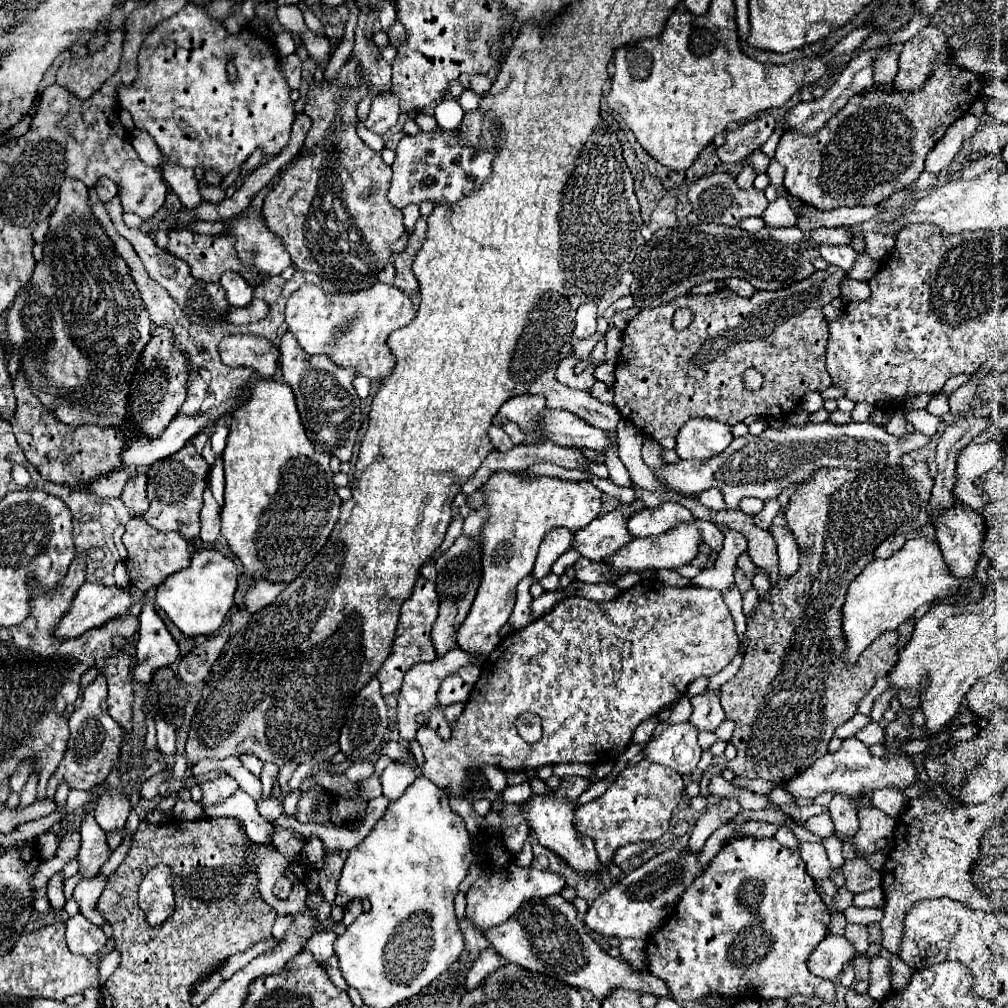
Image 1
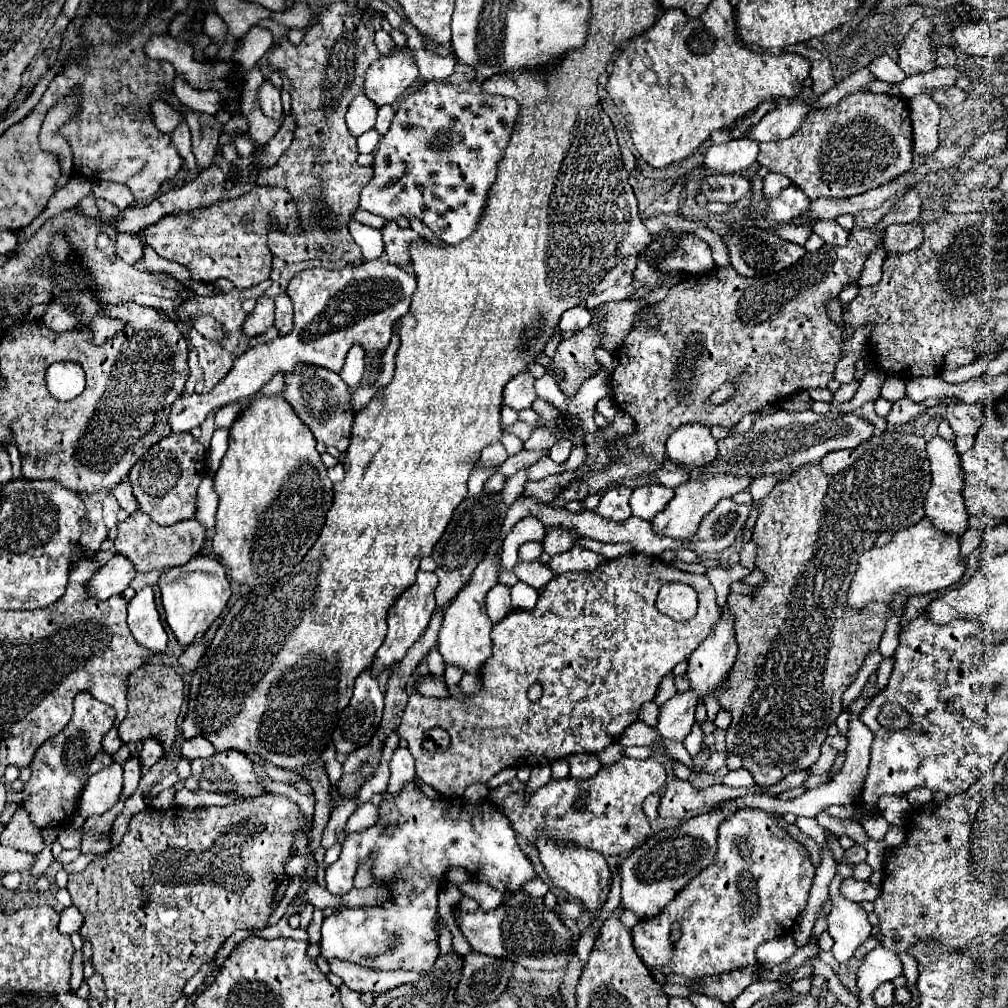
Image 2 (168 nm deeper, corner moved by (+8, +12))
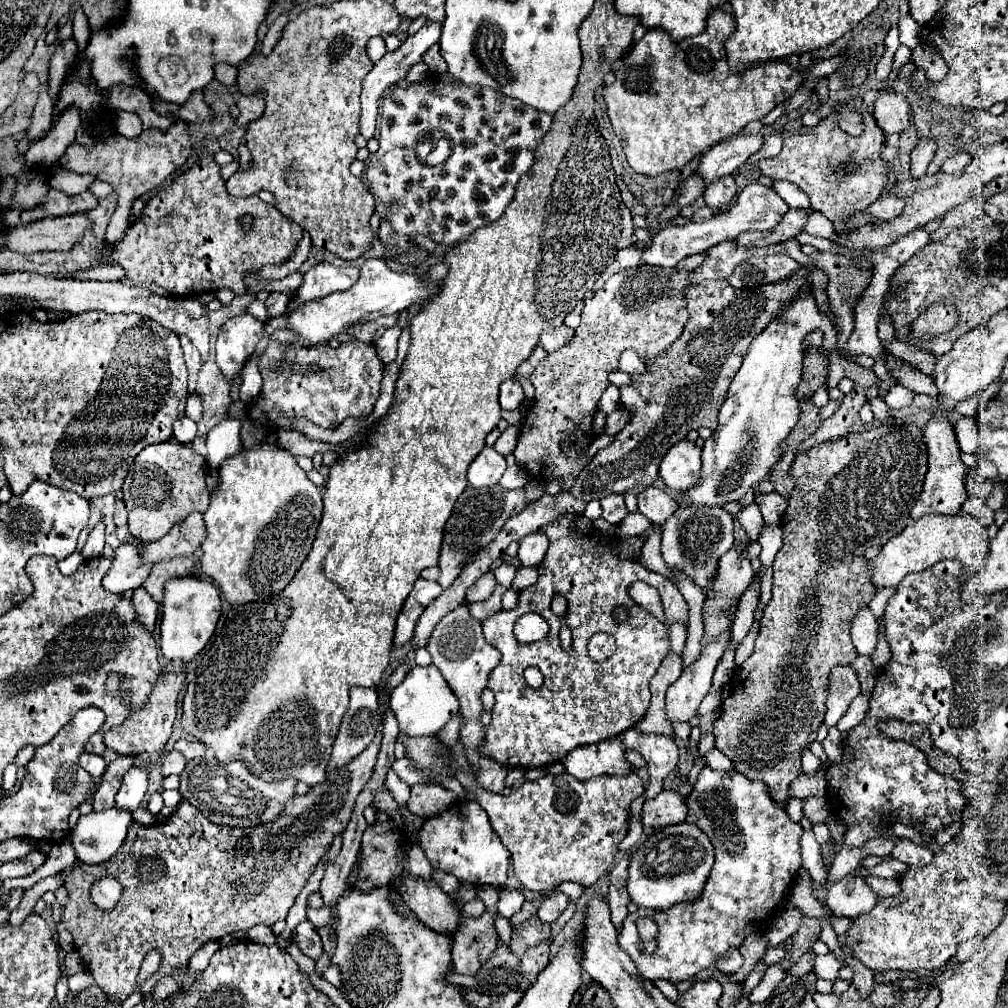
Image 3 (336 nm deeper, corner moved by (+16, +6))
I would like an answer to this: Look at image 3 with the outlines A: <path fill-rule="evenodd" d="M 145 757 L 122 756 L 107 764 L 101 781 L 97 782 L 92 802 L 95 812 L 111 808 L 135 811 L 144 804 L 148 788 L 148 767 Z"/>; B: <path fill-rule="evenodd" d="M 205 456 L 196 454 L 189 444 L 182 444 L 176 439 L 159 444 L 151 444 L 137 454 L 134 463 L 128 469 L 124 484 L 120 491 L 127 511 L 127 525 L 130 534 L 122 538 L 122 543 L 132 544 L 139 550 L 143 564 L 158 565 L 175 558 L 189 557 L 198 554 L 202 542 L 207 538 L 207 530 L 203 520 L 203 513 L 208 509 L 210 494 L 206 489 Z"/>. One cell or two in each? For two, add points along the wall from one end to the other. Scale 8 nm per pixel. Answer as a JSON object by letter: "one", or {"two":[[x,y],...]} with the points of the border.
{"A":{"two":[[147,769],[144,766],[135,765],[122,777],[115,793],[115,806]]},"B":{"two":[[202,513],[197,511],[190,513],[161,537],[152,541],[146,541],[130,534]]}}

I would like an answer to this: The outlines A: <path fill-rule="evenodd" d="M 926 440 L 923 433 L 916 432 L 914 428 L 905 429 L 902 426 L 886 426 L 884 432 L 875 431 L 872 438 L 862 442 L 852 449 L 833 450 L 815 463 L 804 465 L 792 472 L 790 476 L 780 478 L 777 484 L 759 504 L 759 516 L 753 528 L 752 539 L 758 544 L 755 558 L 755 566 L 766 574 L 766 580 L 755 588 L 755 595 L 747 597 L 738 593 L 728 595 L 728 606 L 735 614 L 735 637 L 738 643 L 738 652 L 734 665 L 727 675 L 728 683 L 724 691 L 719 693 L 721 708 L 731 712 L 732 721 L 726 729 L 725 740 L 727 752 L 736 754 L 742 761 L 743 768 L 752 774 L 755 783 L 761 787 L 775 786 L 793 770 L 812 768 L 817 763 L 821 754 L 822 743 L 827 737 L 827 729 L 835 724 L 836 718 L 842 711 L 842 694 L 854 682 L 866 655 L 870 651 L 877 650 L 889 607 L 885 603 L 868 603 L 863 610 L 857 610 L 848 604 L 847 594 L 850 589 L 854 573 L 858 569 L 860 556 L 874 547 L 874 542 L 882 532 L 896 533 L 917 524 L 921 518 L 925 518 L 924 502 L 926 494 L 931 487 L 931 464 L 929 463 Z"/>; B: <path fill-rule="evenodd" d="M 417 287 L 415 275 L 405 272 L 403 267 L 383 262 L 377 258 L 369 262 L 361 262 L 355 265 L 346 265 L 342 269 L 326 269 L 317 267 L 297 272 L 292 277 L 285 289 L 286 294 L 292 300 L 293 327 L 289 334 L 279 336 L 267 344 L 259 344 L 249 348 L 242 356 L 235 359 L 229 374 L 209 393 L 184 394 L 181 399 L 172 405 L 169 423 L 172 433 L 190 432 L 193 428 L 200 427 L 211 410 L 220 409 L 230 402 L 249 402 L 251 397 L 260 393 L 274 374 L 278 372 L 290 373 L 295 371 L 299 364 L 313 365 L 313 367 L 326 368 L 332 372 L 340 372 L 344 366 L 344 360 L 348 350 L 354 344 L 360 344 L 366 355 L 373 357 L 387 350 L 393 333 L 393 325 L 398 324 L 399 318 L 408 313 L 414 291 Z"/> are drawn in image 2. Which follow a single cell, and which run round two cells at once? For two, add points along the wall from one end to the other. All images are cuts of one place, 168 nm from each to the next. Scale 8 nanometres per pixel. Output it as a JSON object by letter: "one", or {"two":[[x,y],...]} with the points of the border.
{"A":"one","B":"one"}

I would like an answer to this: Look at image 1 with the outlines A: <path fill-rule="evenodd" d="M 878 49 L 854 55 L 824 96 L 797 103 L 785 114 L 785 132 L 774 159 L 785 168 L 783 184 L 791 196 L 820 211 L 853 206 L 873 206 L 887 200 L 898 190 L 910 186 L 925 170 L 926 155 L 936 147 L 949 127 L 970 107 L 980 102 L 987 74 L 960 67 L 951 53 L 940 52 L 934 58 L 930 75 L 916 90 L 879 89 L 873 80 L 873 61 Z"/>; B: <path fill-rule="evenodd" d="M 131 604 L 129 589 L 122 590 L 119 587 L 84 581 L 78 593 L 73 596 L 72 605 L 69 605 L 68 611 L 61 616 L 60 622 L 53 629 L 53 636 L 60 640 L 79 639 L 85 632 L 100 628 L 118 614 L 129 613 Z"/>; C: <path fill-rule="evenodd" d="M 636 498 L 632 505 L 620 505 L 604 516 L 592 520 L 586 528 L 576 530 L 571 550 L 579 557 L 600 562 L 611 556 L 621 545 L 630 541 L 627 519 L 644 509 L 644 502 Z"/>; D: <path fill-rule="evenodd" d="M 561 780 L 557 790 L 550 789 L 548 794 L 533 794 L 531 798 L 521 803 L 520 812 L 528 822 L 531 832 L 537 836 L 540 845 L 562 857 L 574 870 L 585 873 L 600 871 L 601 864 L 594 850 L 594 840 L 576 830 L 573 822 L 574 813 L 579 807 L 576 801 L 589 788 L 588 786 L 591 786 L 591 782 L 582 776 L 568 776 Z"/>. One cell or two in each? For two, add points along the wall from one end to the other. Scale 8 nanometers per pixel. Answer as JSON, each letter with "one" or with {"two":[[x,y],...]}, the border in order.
{"A":{"two":[[874,87],[856,93],[823,126],[814,132],[800,132],[790,128],[785,129]]},"B":"one","C":"one","D":"one"}

